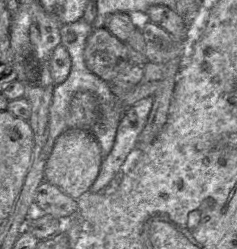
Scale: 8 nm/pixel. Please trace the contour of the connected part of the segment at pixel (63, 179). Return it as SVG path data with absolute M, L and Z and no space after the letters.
M73 128L65 130L55 141L47 159L45 181L58 187L63 193L79 199L95 182L102 164L101 148L91 131Z

